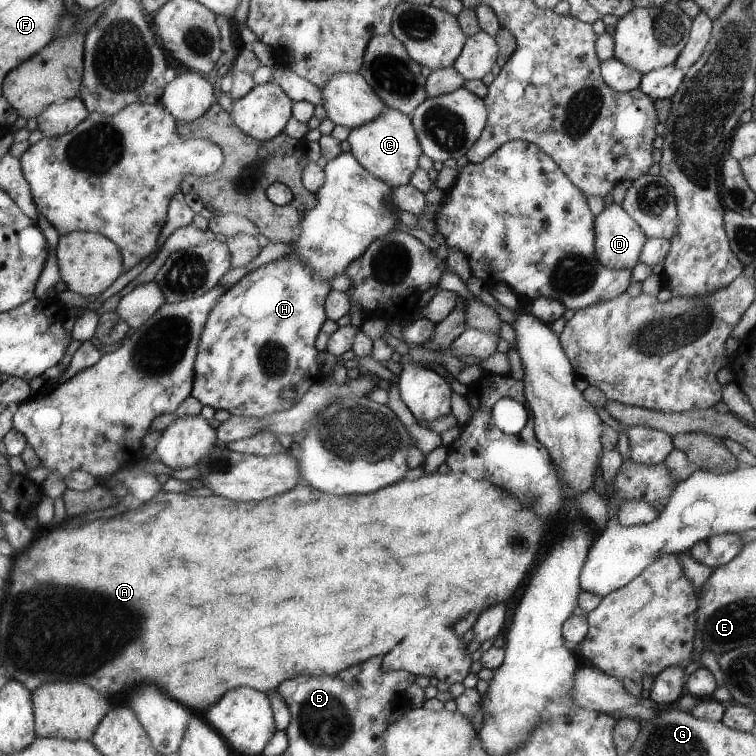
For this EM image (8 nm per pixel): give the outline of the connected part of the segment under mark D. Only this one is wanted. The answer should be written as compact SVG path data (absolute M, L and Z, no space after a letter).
M608 204L596 216L596 258L610 270L632 270L641 262L647 235L622 205Z

